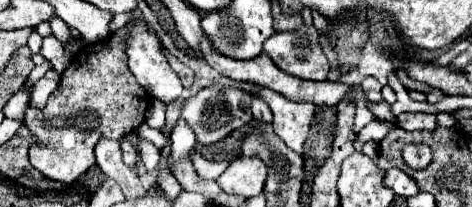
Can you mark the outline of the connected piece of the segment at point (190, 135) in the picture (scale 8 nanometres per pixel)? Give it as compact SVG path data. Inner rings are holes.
M178 119L174 129L172 129L172 151L166 159L166 169L174 175L172 167L176 165L176 161L180 159L192 159L192 151L194 151L194 145L196 145L196 137L194 137L194 131L192 127L184 121L184 119Z

